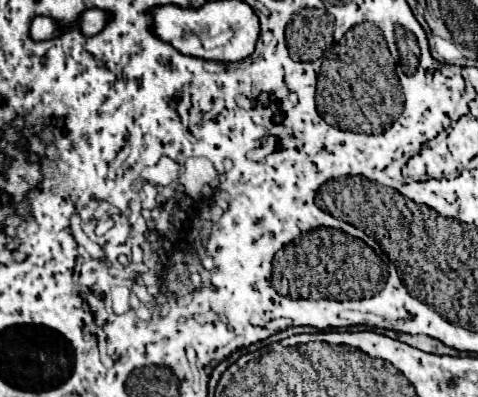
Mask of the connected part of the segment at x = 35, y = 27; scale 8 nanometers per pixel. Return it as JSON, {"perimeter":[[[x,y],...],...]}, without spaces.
{"perimeter":[[[36,17],[36,19],[32,21],[30,33],[32,33],[32,39],[36,39],[36,41],[52,39],[54,35],[58,35],[58,25],[56,25],[56,21],[50,19],[50,17]]]}

